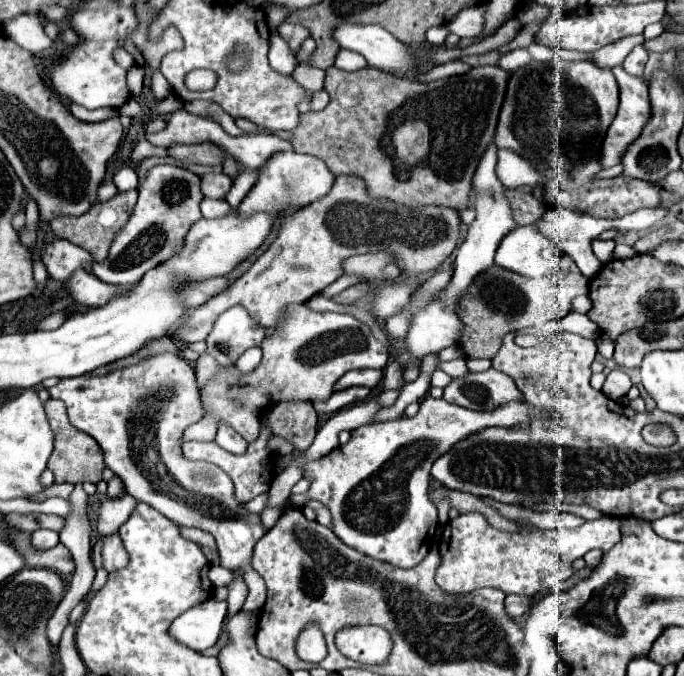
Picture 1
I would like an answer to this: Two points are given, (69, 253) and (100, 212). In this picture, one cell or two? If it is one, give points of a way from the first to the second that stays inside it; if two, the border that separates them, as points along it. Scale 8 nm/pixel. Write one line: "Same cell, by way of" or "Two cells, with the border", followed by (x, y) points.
Two cells, with the border (54, 238), (68, 240), (68, 242), (72, 242), (72, 244), (77, 244), (78, 246), (80, 246), (81, 249), (87, 250), (93, 256), (93, 261)

